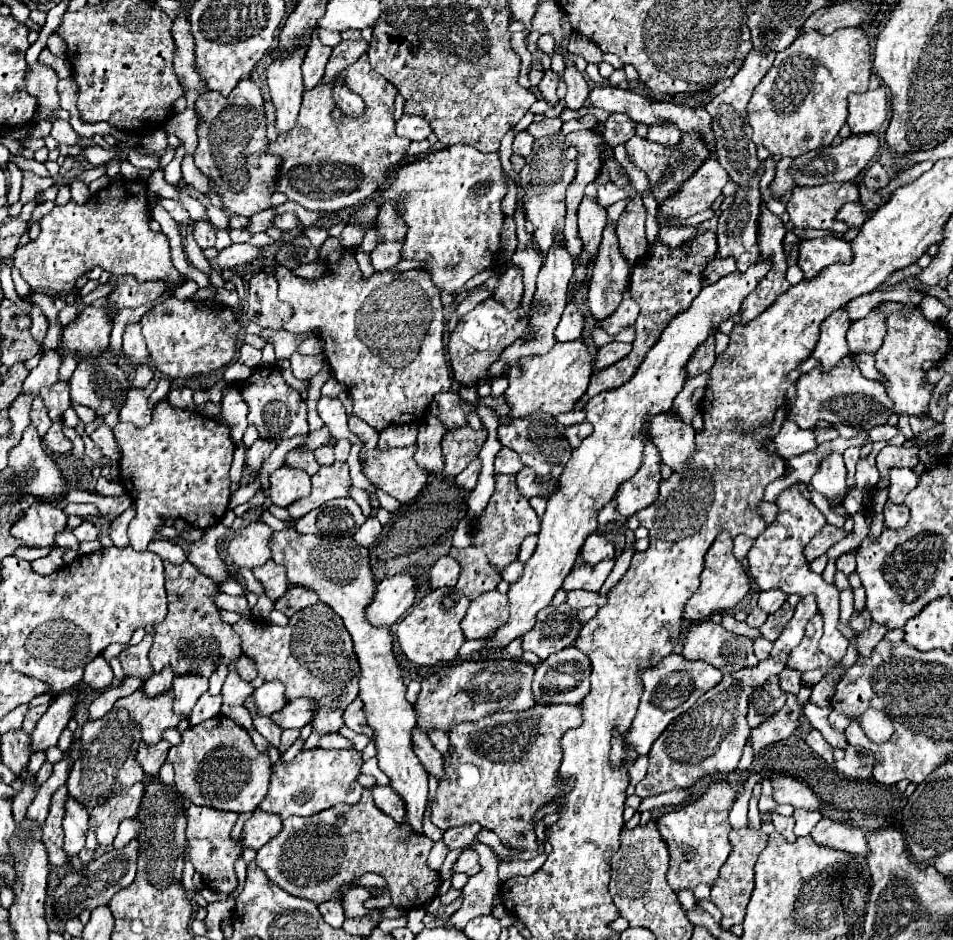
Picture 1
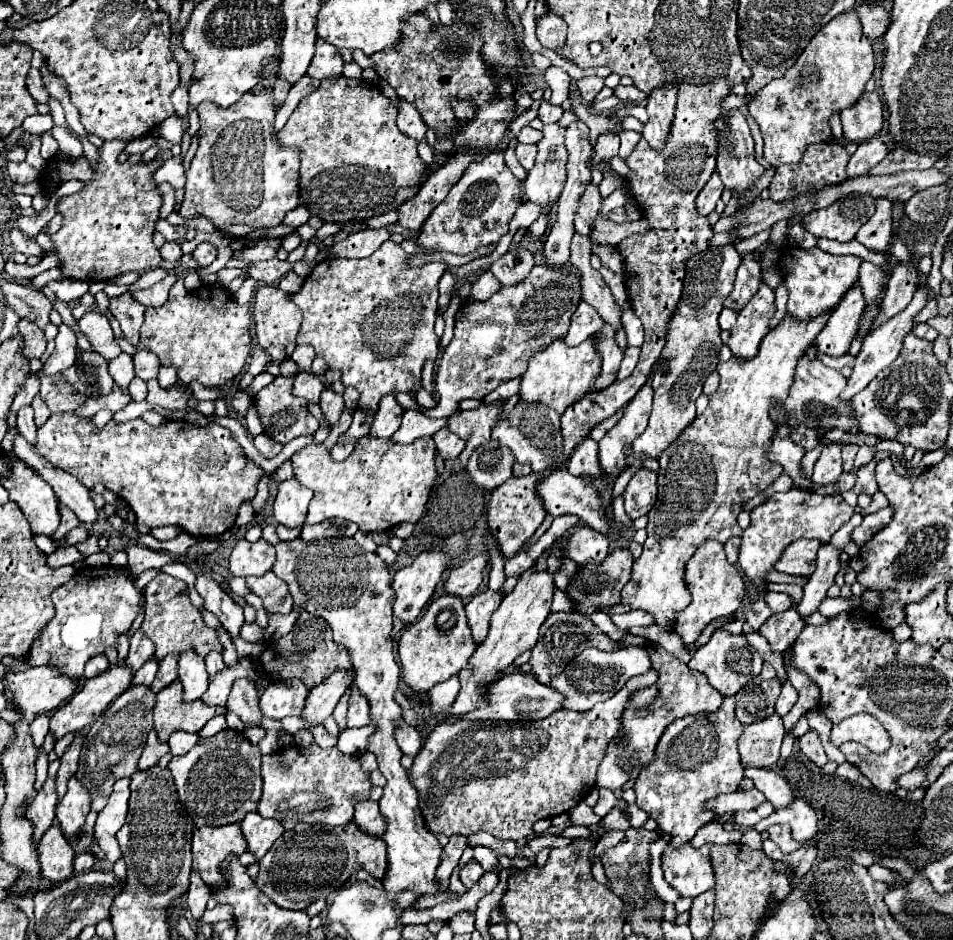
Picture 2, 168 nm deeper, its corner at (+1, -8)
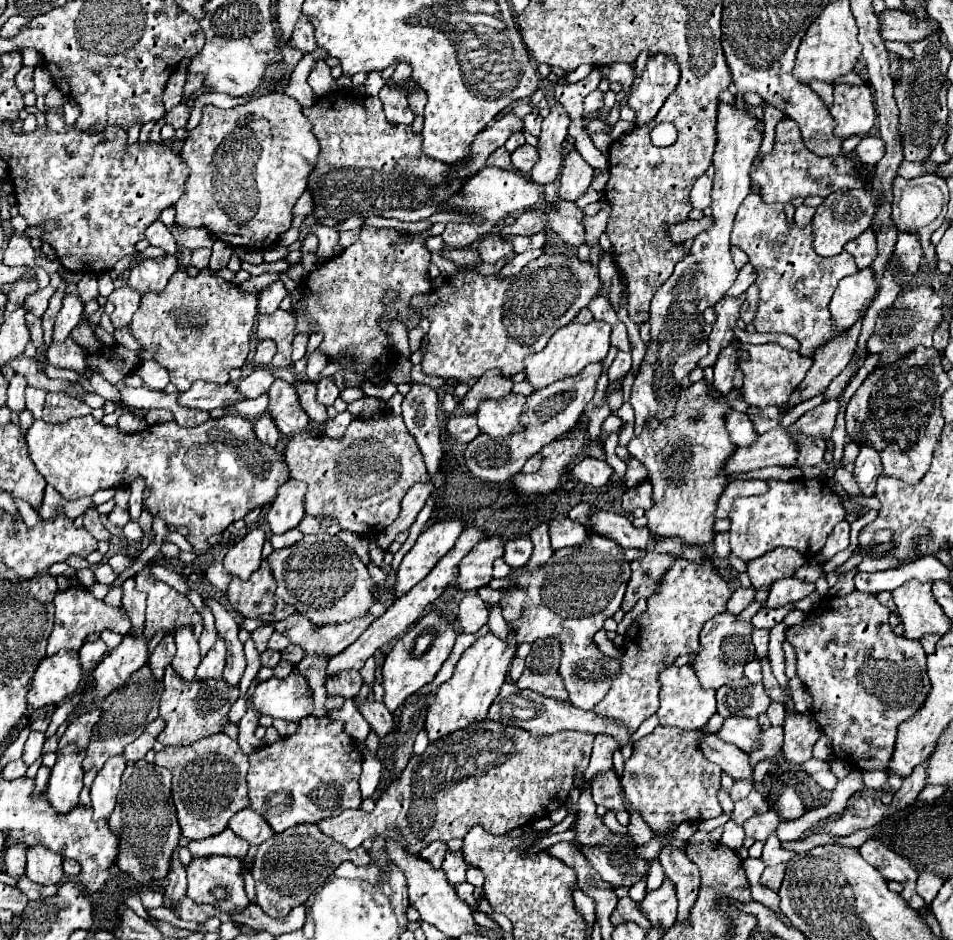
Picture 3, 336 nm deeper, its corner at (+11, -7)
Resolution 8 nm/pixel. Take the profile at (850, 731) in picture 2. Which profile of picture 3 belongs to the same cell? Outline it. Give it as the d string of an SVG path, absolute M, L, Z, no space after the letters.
M820 735L818 743L814 745L814 757L822 759L822 761L830 761L832 759L832 745L830 745L830 737L828 735Z

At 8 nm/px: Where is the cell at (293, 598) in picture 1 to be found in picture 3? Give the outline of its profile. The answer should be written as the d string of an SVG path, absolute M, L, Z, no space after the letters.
M264 623L264 625L260 625L260 627L252 633L252 639L256 641L258 653L264 653L264 651L266 651L266 643L268 643L268 639L270 639L272 633L274 633L274 625L272 625L272 623Z

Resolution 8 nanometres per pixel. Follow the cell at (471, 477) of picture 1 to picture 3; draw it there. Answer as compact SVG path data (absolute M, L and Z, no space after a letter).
M592 363L590 367L586 367L582 371L582 375L558 381L550 387L544 387L542 391L534 391L528 397L526 403L526 411L522 413L522 425L526 427L524 433L520 435L512 435L510 439L490 439L488 435L478 435L474 441L470 441L466 445L464 451L464 459L466 459L466 467L470 469L470 473L486 483L504 483L508 481L514 473L520 471L520 467L524 465L524 461L532 455L538 453L542 445L550 443L556 437L562 437L566 431L570 431L582 411L586 409L588 401L594 397L594 389L596 389L596 381L602 375L602 363Z

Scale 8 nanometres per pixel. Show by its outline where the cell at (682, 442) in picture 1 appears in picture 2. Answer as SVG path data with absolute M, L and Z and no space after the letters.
M726 244L720 248L708 248L696 256L692 256L686 264L684 292L680 302L668 322L668 340L660 360L668 360L668 372L652 370L652 390L654 390L654 406L650 414L648 428L632 442L634 446L634 466L626 468L616 484L612 486L613 499L624 492L630 476L640 468L640 454L648 454L658 458L664 448L680 436L680 432L692 422L696 416L694 402L702 394L702 384L718 366L718 350L722 348L718 314L722 312L722 302L732 292L736 270L740 266L740 254L734 244Z

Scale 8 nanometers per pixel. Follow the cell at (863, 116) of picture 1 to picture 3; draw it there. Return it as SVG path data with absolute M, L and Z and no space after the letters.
M834 85L834 103L830 107L834 119L834 135L848 139L852 135L866 135L876 119L872 91L868 85Z

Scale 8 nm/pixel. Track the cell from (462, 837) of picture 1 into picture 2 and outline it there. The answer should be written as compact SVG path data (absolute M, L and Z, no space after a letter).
M454 834L450 838L450 842L444 846L442 862L440 862L440 868L436 872L436 878L438 878L438 884L442 890L448 888L448 878L450 878L452 870L458 866L464 848L466 848L466 836L460 836L460 834Z

